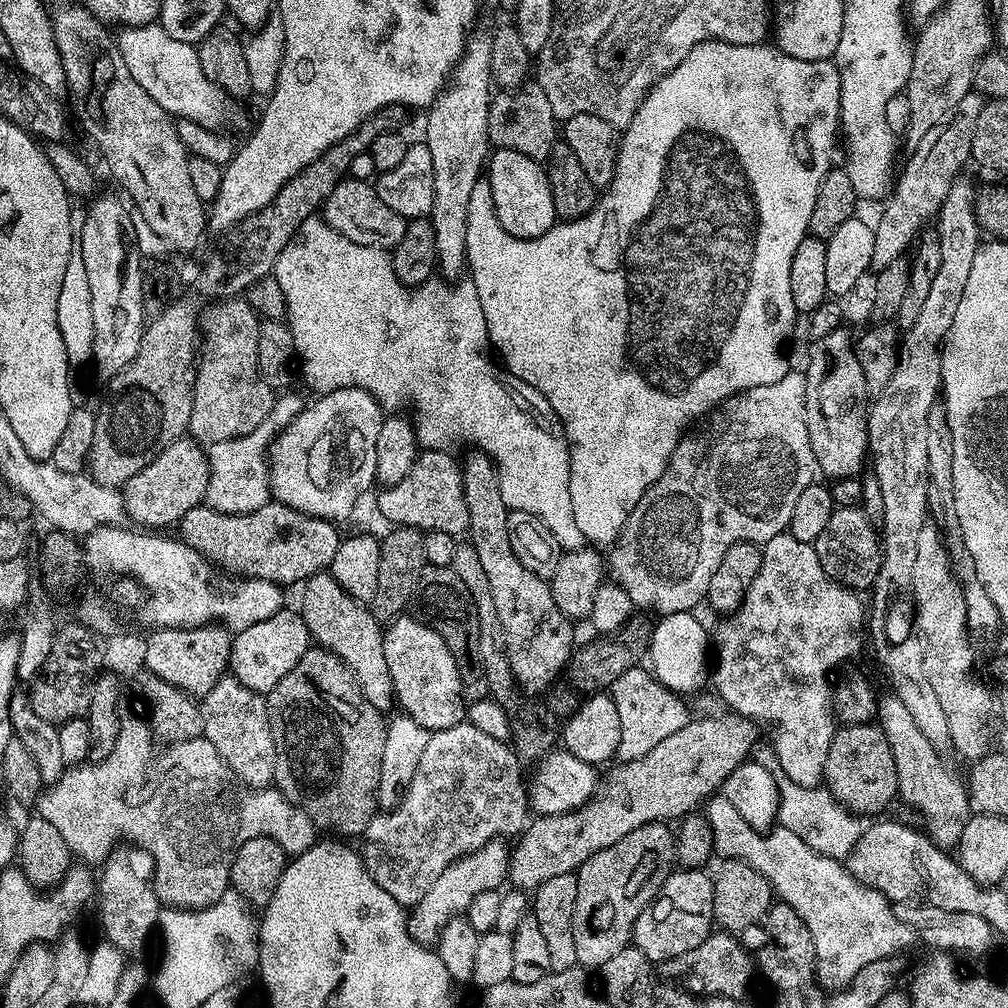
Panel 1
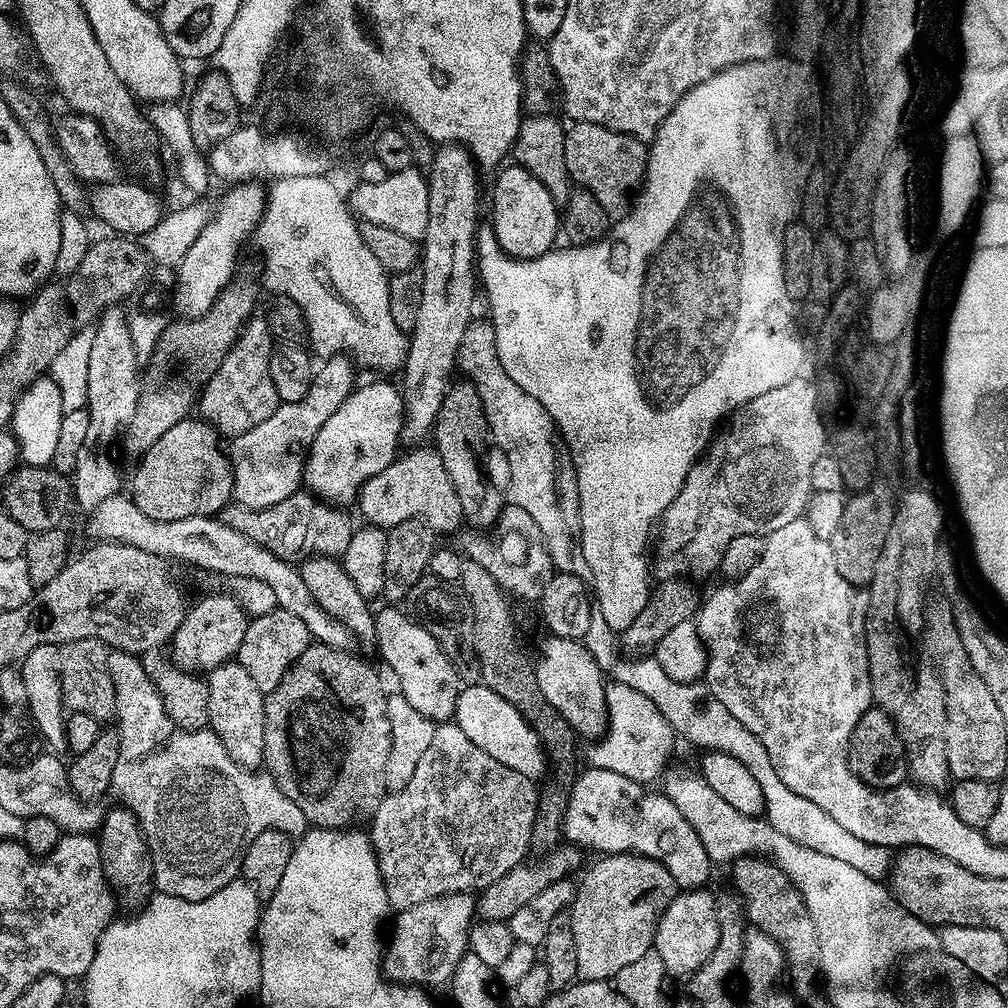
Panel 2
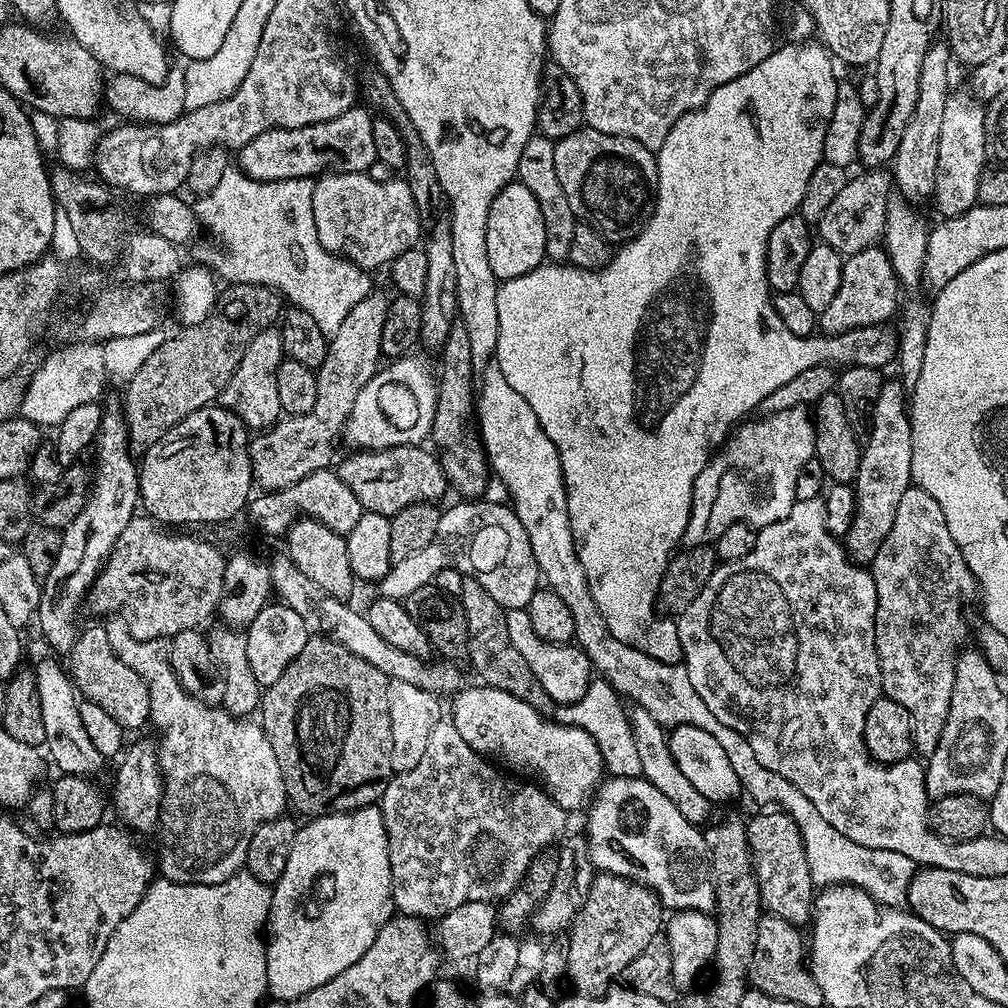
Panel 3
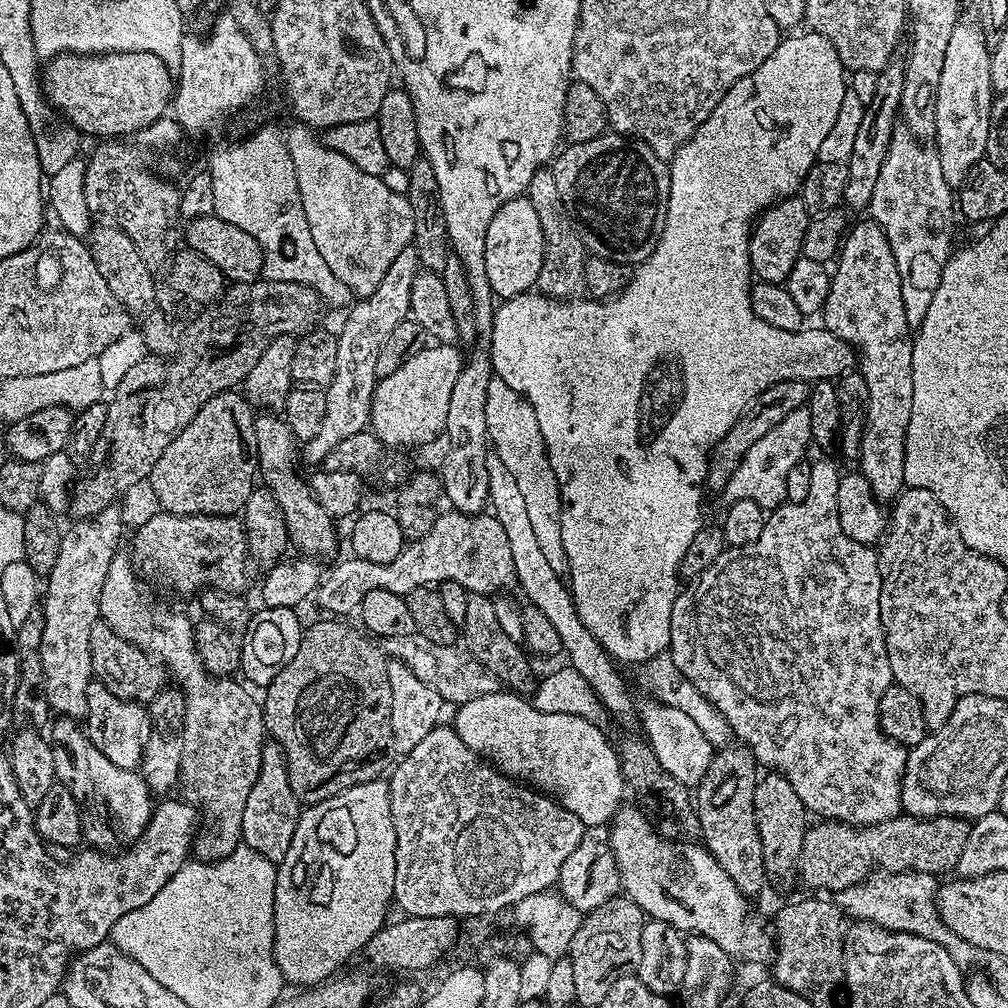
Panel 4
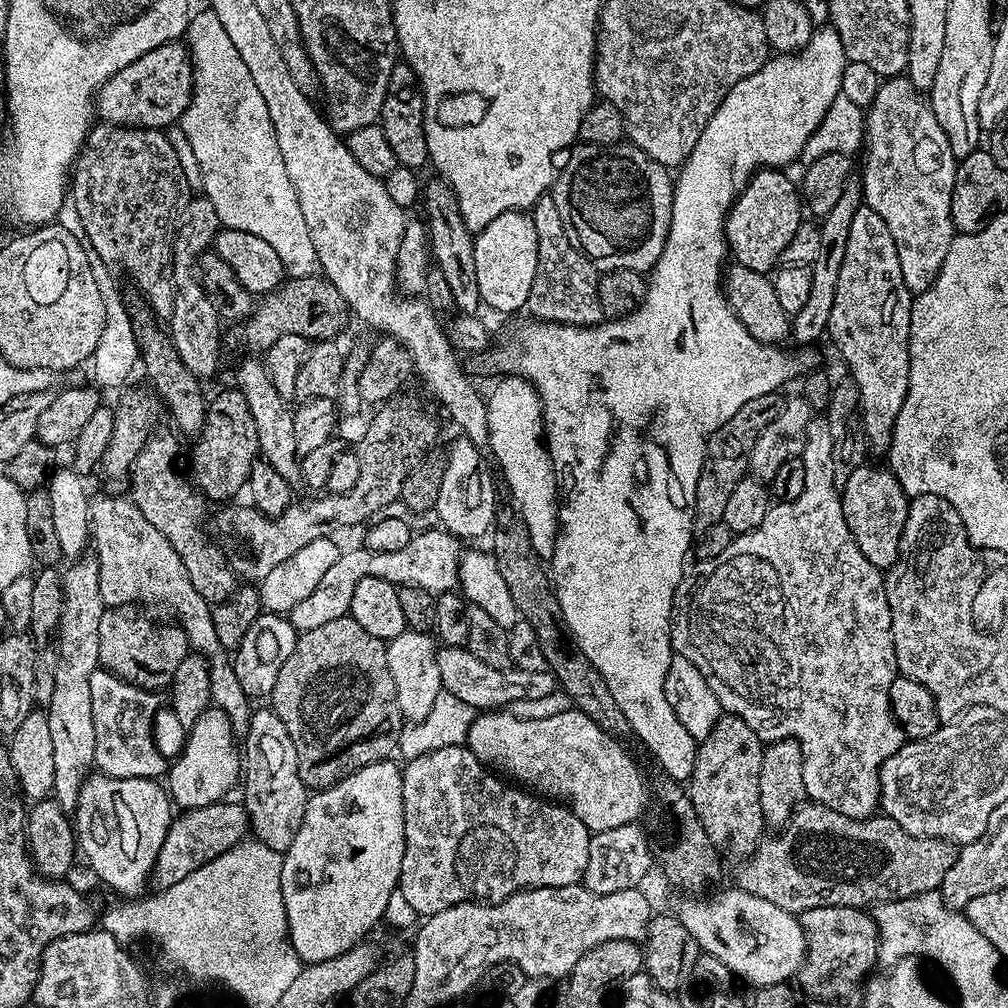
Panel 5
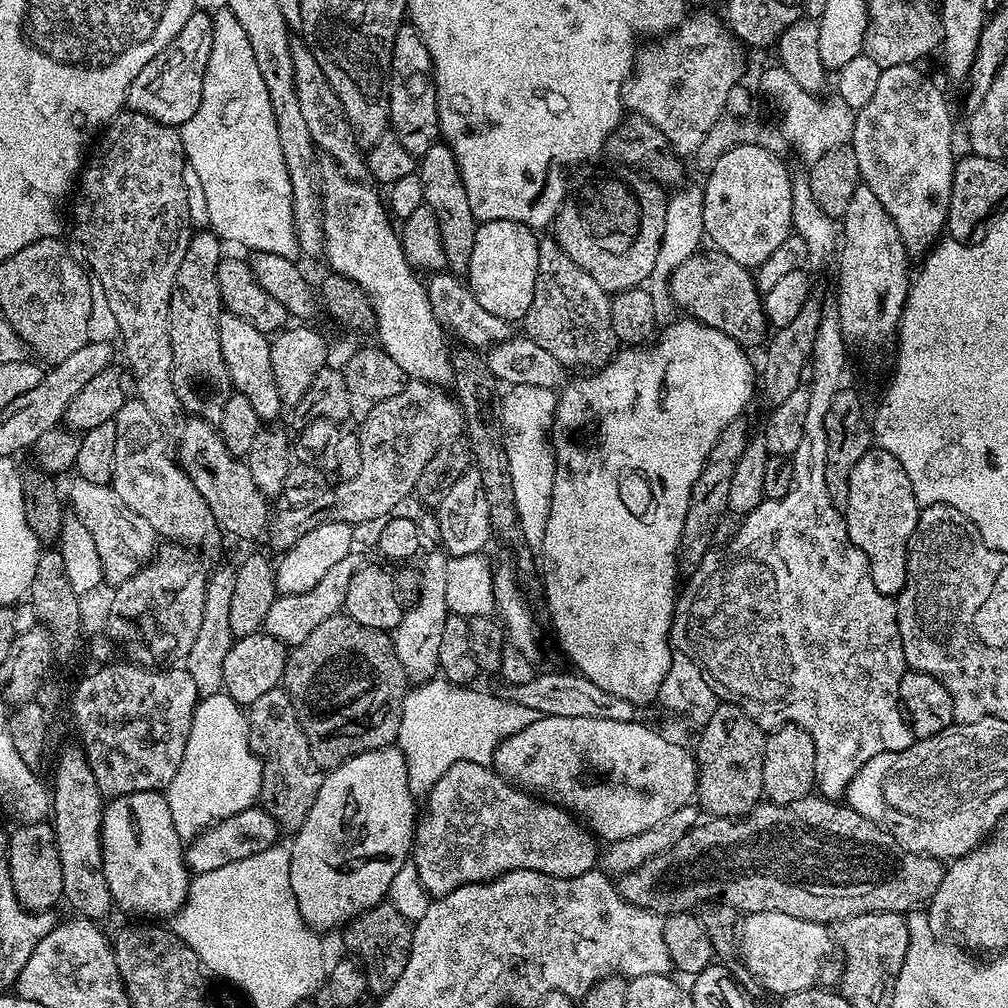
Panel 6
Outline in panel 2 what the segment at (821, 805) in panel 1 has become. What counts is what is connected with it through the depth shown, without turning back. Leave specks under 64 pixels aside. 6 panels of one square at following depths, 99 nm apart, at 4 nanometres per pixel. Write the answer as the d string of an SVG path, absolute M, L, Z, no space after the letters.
M598 614L593 615L583 644L593 655L601 671L613 681L624 683L650 698L681 741L689 740L690 743L697 744L700 750L725 752L730 754L730 758L738 758L738 762L742 762L742 766L750 770L750 774L761 787L763 815L770 826L774 826L774 830L782 830L786 838L794 838L794 842L808 846L818 854L839 858L849 866L862 870L862 874L867 876L884 878L889 875L889 849L862 842L862 838L854 838L854 834L850 834L843 826L838 826L838 822L834 822L834 818L830 818L826 810L814 806L814 802L802 798L802 794L794 794L794 790L790 790L790 786L786 786L786 782L778 778L766 754L766 746L762 746L762 742L758 742L758 738L754 738L754 734L750 734L750 730L746 730L746 726L742 726L742 722L738 722L738 718L734 718L734 714L730 714L730 710L726 710L726 706L722 706L722 702L718 702L718 698L714 698L703 683L670 678L670 674L666 674L666 670L662 670L660 663L652 656L629 658L622 654L617 640L617 635L610 626L606 626L604 619Z

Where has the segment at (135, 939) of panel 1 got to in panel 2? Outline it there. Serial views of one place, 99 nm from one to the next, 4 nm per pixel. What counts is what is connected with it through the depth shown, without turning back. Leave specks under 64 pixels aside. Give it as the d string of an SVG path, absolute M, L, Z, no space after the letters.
M123 806L115 807L103 815L98 830L103 872L123 903L138 906L151 895L154 888L151 852L136 815Z

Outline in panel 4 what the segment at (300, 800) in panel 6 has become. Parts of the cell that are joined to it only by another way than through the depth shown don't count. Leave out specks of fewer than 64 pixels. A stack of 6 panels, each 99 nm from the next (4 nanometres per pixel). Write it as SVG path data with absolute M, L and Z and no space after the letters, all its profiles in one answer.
M279 742L265 743L260 749L260 773L242 810L240 839L243 847L258 850L262 858L279 865L280 860L286 858L286 850L290 850L290 842L294 839L294 830L298 826L301 811L299 798L294 790L290 790L286 754L282 746Z

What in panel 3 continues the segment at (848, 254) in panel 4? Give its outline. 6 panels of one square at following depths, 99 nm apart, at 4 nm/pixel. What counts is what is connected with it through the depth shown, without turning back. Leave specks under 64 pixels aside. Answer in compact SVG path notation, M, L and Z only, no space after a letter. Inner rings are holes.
M873 246L845 259L841 285L826 310L819 313L818 326L825 335L837 336L868 324L883 325L896 310L900 283L885 249ZM887 379L868 418L870 428L864 440L861 460L854 487L856 490L855 516L844 537L849 556L860 564L871 563L882 541L894 524L902 495L912 486L913 438L912 422L908 409L908 396L899 379Z

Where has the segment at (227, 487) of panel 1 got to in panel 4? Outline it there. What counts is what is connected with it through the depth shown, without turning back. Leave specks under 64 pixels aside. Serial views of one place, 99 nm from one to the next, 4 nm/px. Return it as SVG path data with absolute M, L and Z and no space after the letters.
M411 246L404 248L402 254L398 254L398 258L394 258L394 262L390 262L382 282L378 282L378 290L374 290L374 294L357 299L355 301L356 305L353 303L347 309L347 311L349 310L348 317L345 318L344 325L338 328L336 338L338 342L338 358L334 361L332 381L324 389L326 394L326 418L322 422L320 429L307 440L302 448L303 459L305 456L310 463L316 464L312 466L321 465L326 454L330 454L330 450L334 450L334 446L338 446L338 442L342 442L342 438L350 438L350 434L358 434L369 427L372 395L375 392L378 381L376 375L378 350L382 350L382 342L386 342L386 334L390 334L390 330L394 330L394 326L398 326L398 322L409 319L410 286L414 286L414 278L419 271L421 271L420 258L416 253L416 249Z

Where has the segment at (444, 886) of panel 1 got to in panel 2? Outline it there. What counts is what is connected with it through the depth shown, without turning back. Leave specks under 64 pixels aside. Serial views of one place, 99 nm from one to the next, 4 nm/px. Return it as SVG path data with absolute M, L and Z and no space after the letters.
M452 892L449 896L439 896L433 900L423 900L414 906L397 911L396 925L392 928L392 941L387 941L382 956L382 972L389 981L409 986L447 985L454 970L468 946L468 930L478 912L478 900L467 892Z

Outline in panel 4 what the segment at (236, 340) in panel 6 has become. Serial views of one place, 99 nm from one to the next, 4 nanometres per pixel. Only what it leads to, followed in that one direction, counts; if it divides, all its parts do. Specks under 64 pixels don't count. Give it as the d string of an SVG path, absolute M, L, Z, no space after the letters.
M260 414L256 416L256 463L258 476L266 487L278 498L278 506L282 510L282 518L286 522L288 539L297 553L309 558L321 558L320 556L337 555L336 552L336 528L334 517L318 502L318 498L312 493L311 483L300 477L296 469L295 460L298 460L298 441L293 436L290 426L276 414Z

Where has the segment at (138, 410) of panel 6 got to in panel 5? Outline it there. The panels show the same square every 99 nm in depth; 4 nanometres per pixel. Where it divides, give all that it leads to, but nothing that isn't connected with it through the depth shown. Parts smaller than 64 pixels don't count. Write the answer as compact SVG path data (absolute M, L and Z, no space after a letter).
M153 431L142 450L132 463L130 473L130 499L142 510L146 522L157 528L174 546L174 550L182 558L186 566L186 574L190 574L190 582L194 582L194 590L202 594L202 598L210 606L227 604L232 593L238 587L238 576L228 565L219 543L211 544L204 533L203 495L187 479L180 477L176 469L176 440L168 432Z

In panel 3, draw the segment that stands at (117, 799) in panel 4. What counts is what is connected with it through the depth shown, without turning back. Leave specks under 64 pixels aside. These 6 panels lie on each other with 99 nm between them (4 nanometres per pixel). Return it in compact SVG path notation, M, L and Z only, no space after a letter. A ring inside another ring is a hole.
M40 660L34 664L36 674L38 702L42 706L42 723L46 729L46 738L43 747L46 756L60 767L61 773L70 776L91 777L102 764L98 750L94 750L94 742L86 735L82 726L80 713L81 701L78 699L76 688L72 684L72 677L62 669L62 664L56 660ZM48 748L48 752L47 752ZM52 759L52 760L51 760Z

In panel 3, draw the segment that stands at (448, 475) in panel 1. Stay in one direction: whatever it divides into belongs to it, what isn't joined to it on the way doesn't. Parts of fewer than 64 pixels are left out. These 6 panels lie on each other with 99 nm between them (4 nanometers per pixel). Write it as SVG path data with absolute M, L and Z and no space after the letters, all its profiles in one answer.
M410 444L376 451L352 450L340 465L335 465L334 470L342 482L354 490L354 498L362 502L364 511L391 518L398 514L398 510L406 510L406 506L440 502L444 491L449 491L450 485L444 477L437 453L427 452L425 448Z

